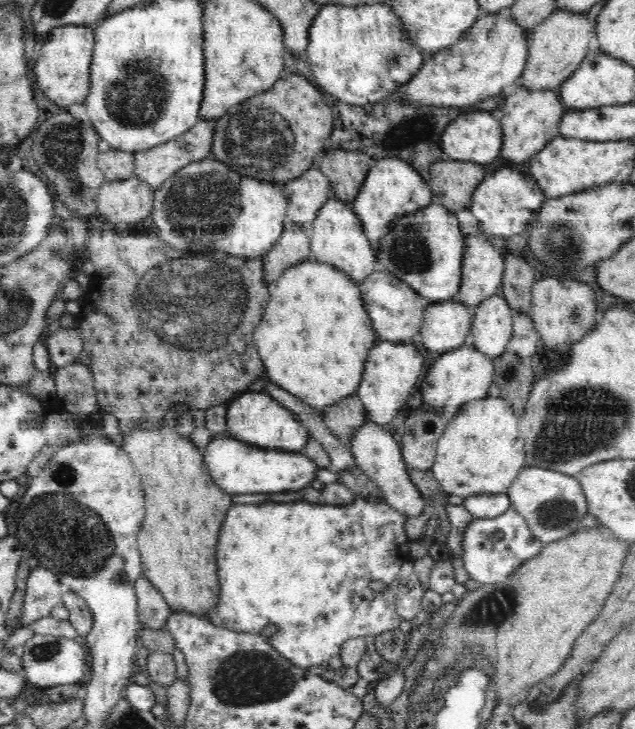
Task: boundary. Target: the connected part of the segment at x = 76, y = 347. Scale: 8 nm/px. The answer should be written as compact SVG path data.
M77 326L60 328L50 334L45 346L49 352L51 369L72 364L84 350L82 331Z

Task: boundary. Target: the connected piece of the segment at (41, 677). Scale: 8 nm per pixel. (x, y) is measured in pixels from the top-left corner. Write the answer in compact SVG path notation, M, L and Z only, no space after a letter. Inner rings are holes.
M36 634L23 645L24 655L22 674L38 687L50 687L60 684L80 682L88 671L86 666L86 650L76 639L57 637L54 635Z

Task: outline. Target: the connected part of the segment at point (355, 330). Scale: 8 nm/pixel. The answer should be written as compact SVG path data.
M302 261L282 273L270 287L270 298L262 321L262 326L254 331L254 340L266 376L320 412L329 404L356 393L362 380L366 354L380 341L372 330L368 311L364 310L359 285L340 269L318 261Z

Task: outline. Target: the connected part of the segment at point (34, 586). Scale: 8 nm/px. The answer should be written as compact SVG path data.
M45 567L31 570L27 578L24 608L21 614L23 626L29 626L41 618L47 617L61 603L64 588L56 576Z

